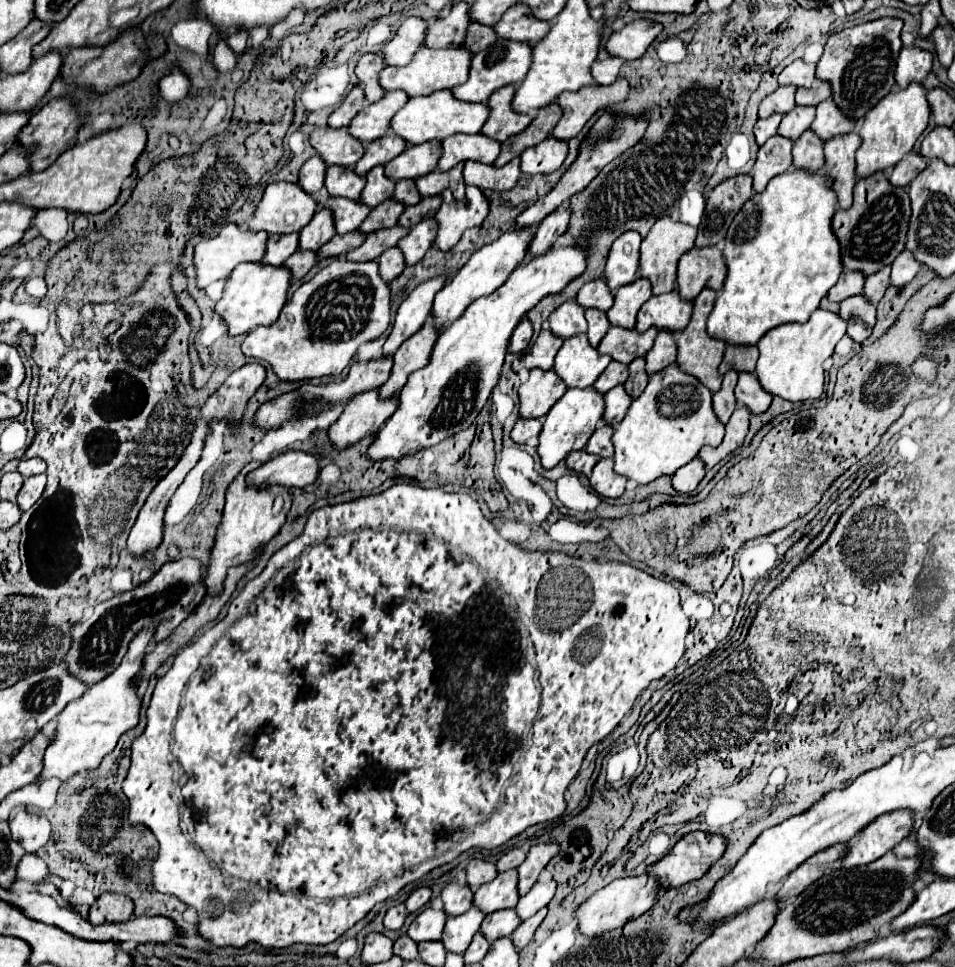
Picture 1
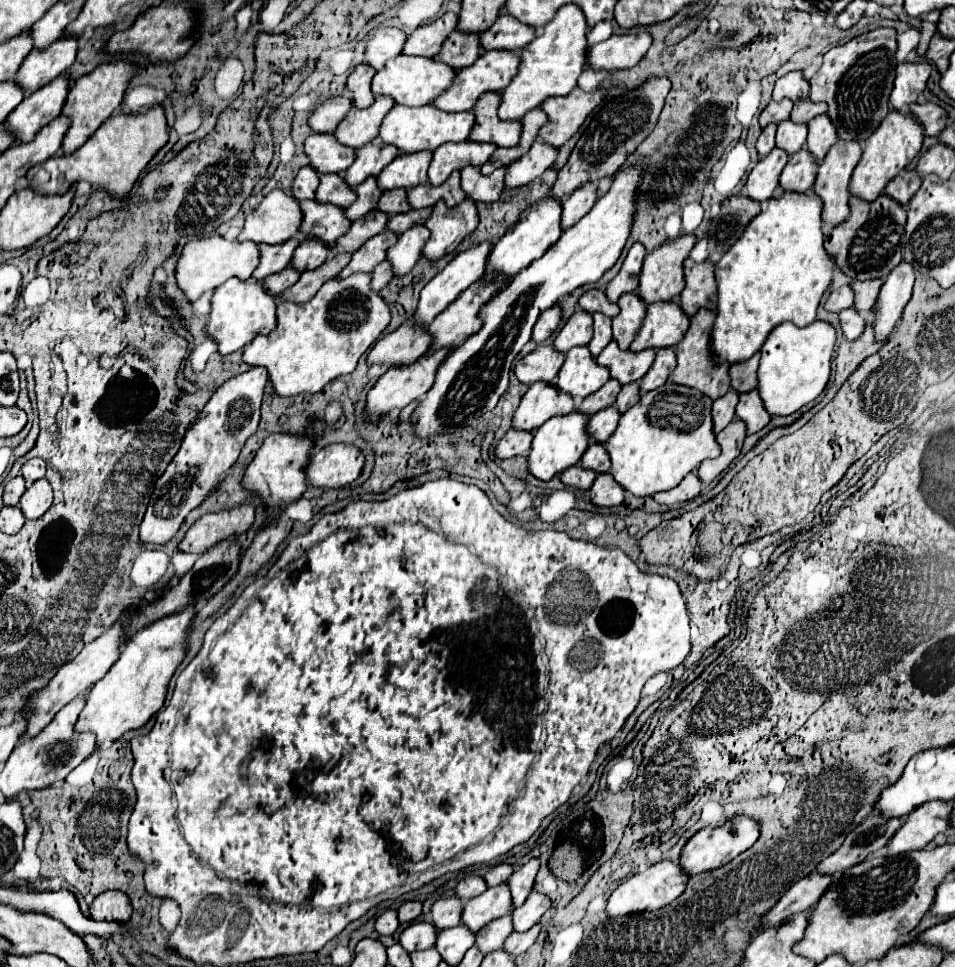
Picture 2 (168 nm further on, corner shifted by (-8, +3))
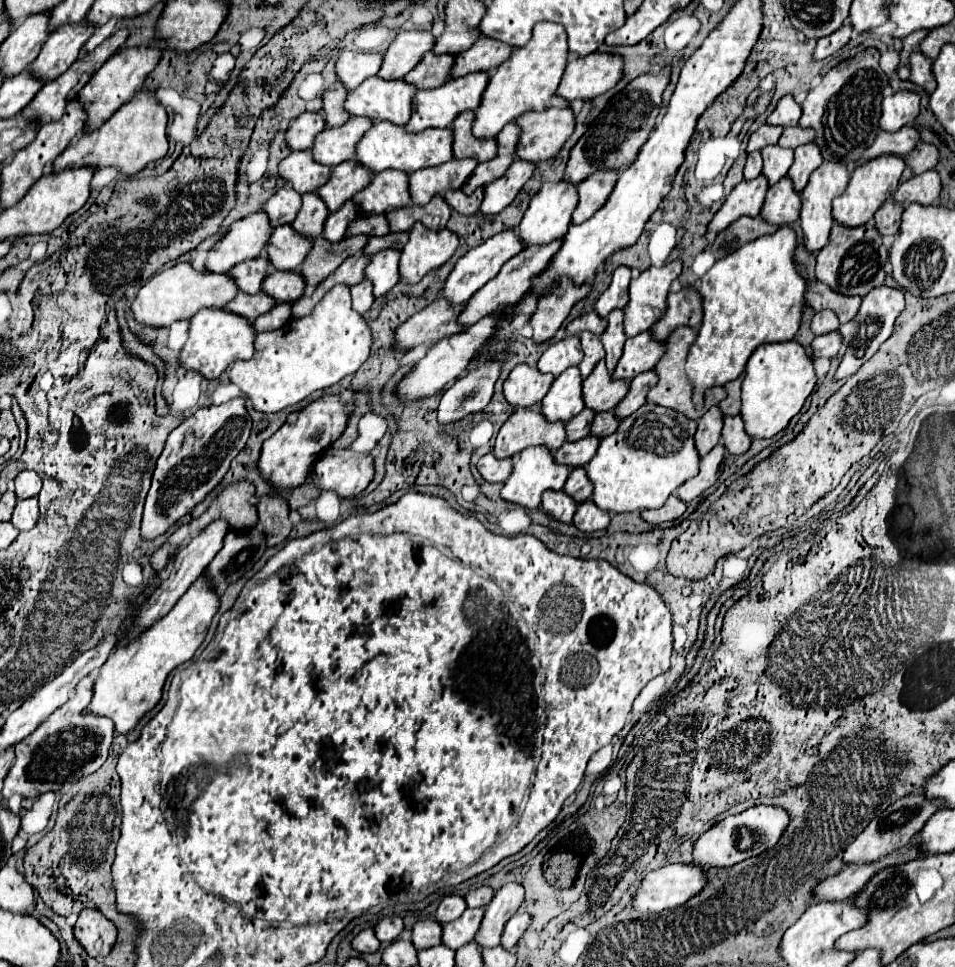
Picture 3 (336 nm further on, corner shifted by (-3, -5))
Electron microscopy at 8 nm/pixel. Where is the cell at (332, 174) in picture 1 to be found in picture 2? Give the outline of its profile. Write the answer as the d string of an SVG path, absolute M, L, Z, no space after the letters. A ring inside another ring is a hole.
M326 173L320 177L320 185L316 189L314 199L320 203L336 205L336 207L348 207L356 199L356 193L354 193L354 189L350 189L346 185L346 181L340 175L336 175L336 173L328 175Z

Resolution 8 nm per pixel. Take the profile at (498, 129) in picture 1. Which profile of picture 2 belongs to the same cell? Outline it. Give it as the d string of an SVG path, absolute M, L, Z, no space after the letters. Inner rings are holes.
M484 93L472 109L476 121L470 131L470 141L494 143L498 147L514 147L520 141L520 121L500 121L496 109L500 105L498 93Z

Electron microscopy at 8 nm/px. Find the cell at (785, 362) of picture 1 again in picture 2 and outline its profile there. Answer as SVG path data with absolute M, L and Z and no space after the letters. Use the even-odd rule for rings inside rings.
M814 321L808 327L796 327L790 323L778 325L766 337L760 349L760 367L758 367L758 393L764 403L764 409L776 415L792 415L800 407L814 401L826 387L830 377L830 359L836 343L836 331L824 321Z

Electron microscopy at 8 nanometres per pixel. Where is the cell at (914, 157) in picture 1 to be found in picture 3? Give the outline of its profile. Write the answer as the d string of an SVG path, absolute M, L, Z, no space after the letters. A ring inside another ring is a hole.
M889 197L881 209L875 213L875 225L879 229L879 233L885 235L895 235L899 225L901 225L901 215L903 215L903 205L899 205L893 197Z

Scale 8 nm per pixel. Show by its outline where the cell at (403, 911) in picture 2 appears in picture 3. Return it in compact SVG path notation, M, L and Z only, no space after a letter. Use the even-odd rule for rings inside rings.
M385 917L375 927L375 933L377 933L381 943L395 941L401 931L403 931L403 919L401 917Z

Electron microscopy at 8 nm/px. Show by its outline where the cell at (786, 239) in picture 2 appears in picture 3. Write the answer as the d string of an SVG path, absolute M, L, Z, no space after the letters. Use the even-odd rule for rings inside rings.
M783 225L775 233L763 235L739 247L735 253L719 259L703 275L699 287L699 293L703 297L703 323L699 327L699 335L695 343L691 345L687 365L685 365L687 379L693 385L693 401L697 407L703 407L703 395L709 387L725 385L743 373L755 347L759 347L761 343L789 341L799 331L803 309L805 309L803 303L805 303L807 281L797 273L795 251L797 251L797 233L789 225Z

